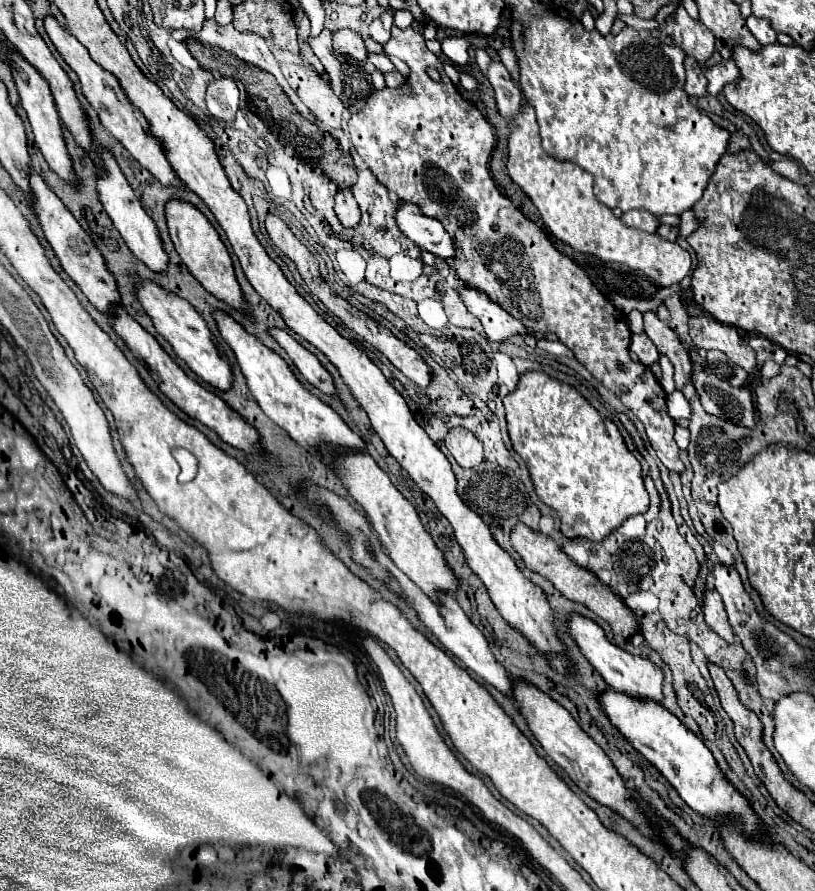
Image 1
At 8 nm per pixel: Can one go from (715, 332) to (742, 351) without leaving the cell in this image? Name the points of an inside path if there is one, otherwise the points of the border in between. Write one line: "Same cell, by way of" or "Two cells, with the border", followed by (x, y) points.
Same cell, by way of (726, 340)

